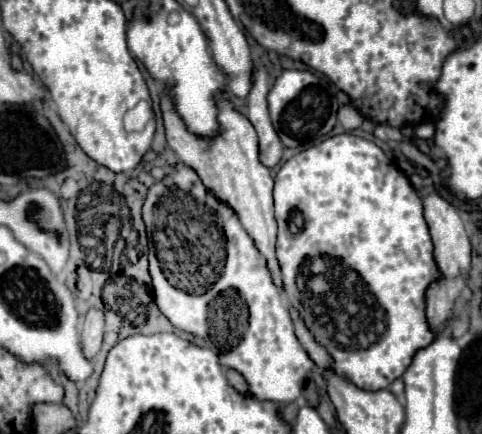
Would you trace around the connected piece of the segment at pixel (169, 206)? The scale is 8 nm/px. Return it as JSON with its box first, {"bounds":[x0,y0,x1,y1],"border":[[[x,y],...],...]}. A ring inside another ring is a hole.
{"bounds":[142,163,314,405],"border":[[[178,163],[164,179],[156,181],[144,201],[142,215],[148,233],[148,271],[152,277],[154,301],[168,321],[192,335],[202,335],[206,345],[220,355],[220,365],[236,369],[250,385],[250,395],[260,401],[278,401],[280,405],[296,401],[302,393],[308,373],[314,369],[314,361],[300,345],[290,311],[282,301],[282,291],[274,285],[266,259],[254,245],[254,239],[240,225],[238,215],[218,197],[214,197],[196,171]]]}

